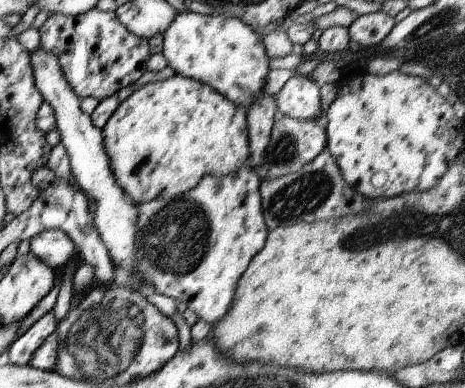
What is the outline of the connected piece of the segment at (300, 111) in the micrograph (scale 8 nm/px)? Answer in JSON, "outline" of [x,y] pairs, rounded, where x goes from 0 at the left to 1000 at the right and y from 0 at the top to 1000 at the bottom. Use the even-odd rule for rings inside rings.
{"outline":[[[645,191],[624,198],[589,250],[600,296],[628,299],[641,309],[701,296],[692,284],[688,224]]]}

